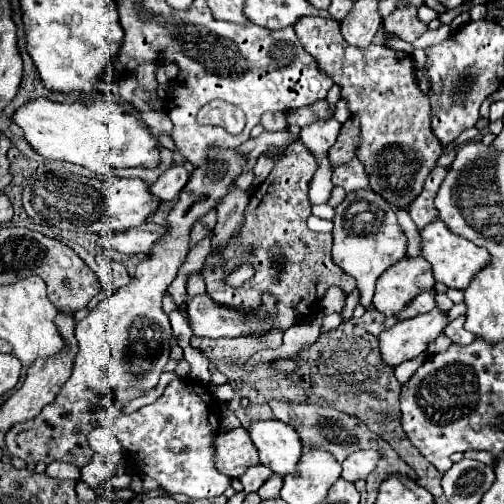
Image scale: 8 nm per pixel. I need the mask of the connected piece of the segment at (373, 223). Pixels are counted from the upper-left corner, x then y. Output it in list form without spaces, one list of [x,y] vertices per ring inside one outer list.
[[[371,188],[347,192],[345,200],[335,210],[333,224],[333,260],[341,270],[357,278],[361,306],[367,308],[375,292],[375,280],[387,270],[387,266],[407,254],[407,236],[397,222],[393,206]]]

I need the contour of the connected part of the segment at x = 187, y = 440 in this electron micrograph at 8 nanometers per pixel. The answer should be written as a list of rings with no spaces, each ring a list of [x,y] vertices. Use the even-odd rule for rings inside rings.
[[[177,378],[167,384],[165,392],[153,404],[133,414],[124,412],[123,416],[106,418],[103,427],[97,425],[87,434],[87,442],[97,453],[97,447],[105,447],[108,436],[112,435],[127,452],[129,462],[134,461],[139,474],[157,480],[169,492],[181,492],[189,498],[213,498],[231,486],[231,478],[221,474],[215,466],[213,442],[221,418],[217,406],[207,386],[189,378]]]

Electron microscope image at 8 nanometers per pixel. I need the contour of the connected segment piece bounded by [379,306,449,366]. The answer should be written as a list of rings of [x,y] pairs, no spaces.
[[[437,306],[431,312],[397,322],[393,328],[379,336],[379,348],[385,362],[389,366],[399,366],[403,360],[411,360],[423,354],[447,324],[447,312],[439,310]]]

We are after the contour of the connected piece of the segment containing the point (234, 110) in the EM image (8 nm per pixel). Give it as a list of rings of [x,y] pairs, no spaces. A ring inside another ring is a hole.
[[[215,100],[215,102],[205,104],[199,110],[197,124],[217,124],[217,126],[223,126],[225,130],[229,130],[231,134],[233,132],[239,134],[243,130],[243,126],[245,126],[245,114],[233,104]]]

